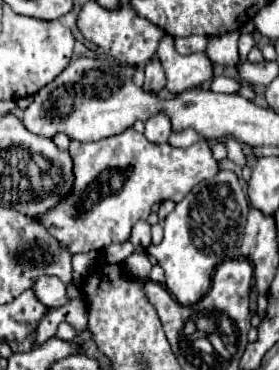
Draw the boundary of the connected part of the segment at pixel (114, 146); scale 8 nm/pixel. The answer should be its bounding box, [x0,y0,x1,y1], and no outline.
[35,128,219,254]

